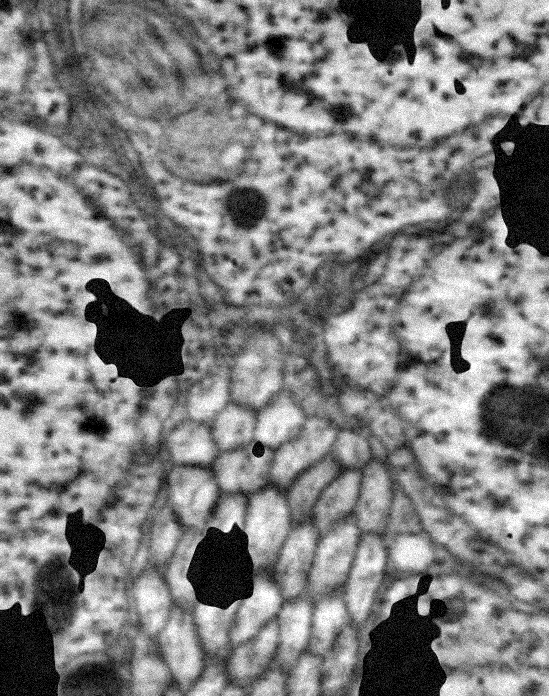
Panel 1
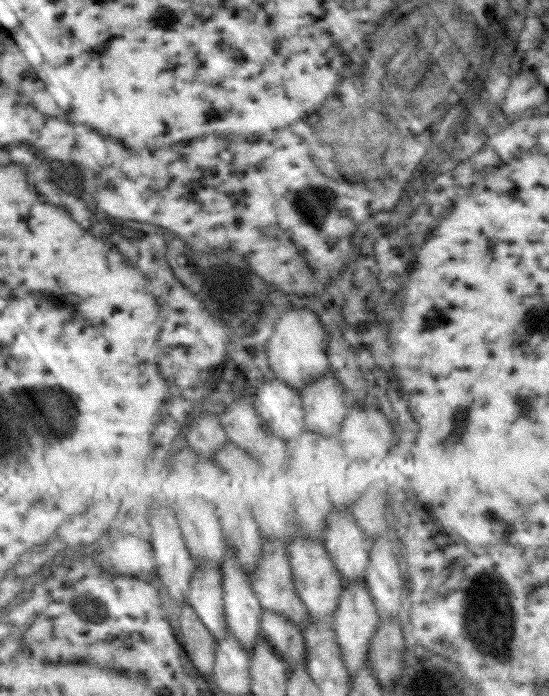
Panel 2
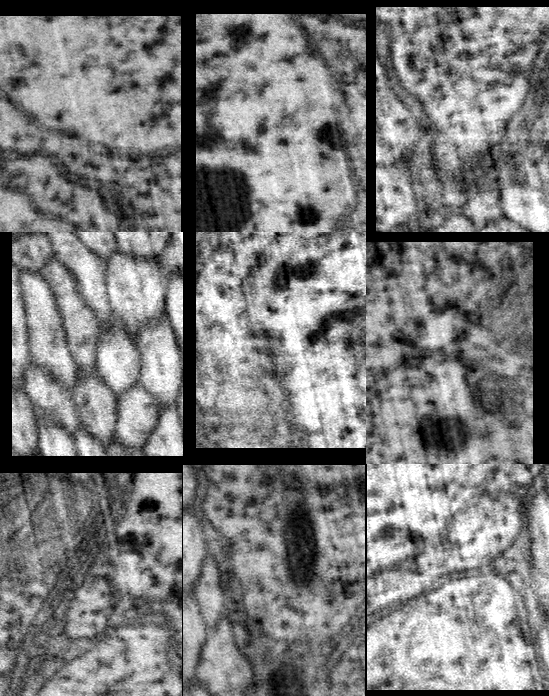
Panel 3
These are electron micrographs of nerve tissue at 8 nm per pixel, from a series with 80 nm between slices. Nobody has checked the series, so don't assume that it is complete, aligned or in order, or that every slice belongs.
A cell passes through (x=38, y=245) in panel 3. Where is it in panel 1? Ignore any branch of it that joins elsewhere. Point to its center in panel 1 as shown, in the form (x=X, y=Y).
(x=351, y=449)

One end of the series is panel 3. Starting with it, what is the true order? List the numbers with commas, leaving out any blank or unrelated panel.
3, 1, 2

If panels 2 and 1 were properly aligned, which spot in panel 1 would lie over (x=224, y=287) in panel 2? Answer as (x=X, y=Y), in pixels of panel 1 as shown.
(x=334, y=288)

